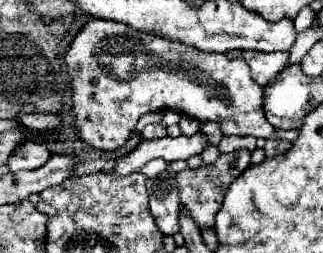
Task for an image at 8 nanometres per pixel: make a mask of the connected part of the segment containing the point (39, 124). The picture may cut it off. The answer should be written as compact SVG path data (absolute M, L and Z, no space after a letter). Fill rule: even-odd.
M23 114L17 121L27 128L38 131L58 129L62 124L58 114Z

